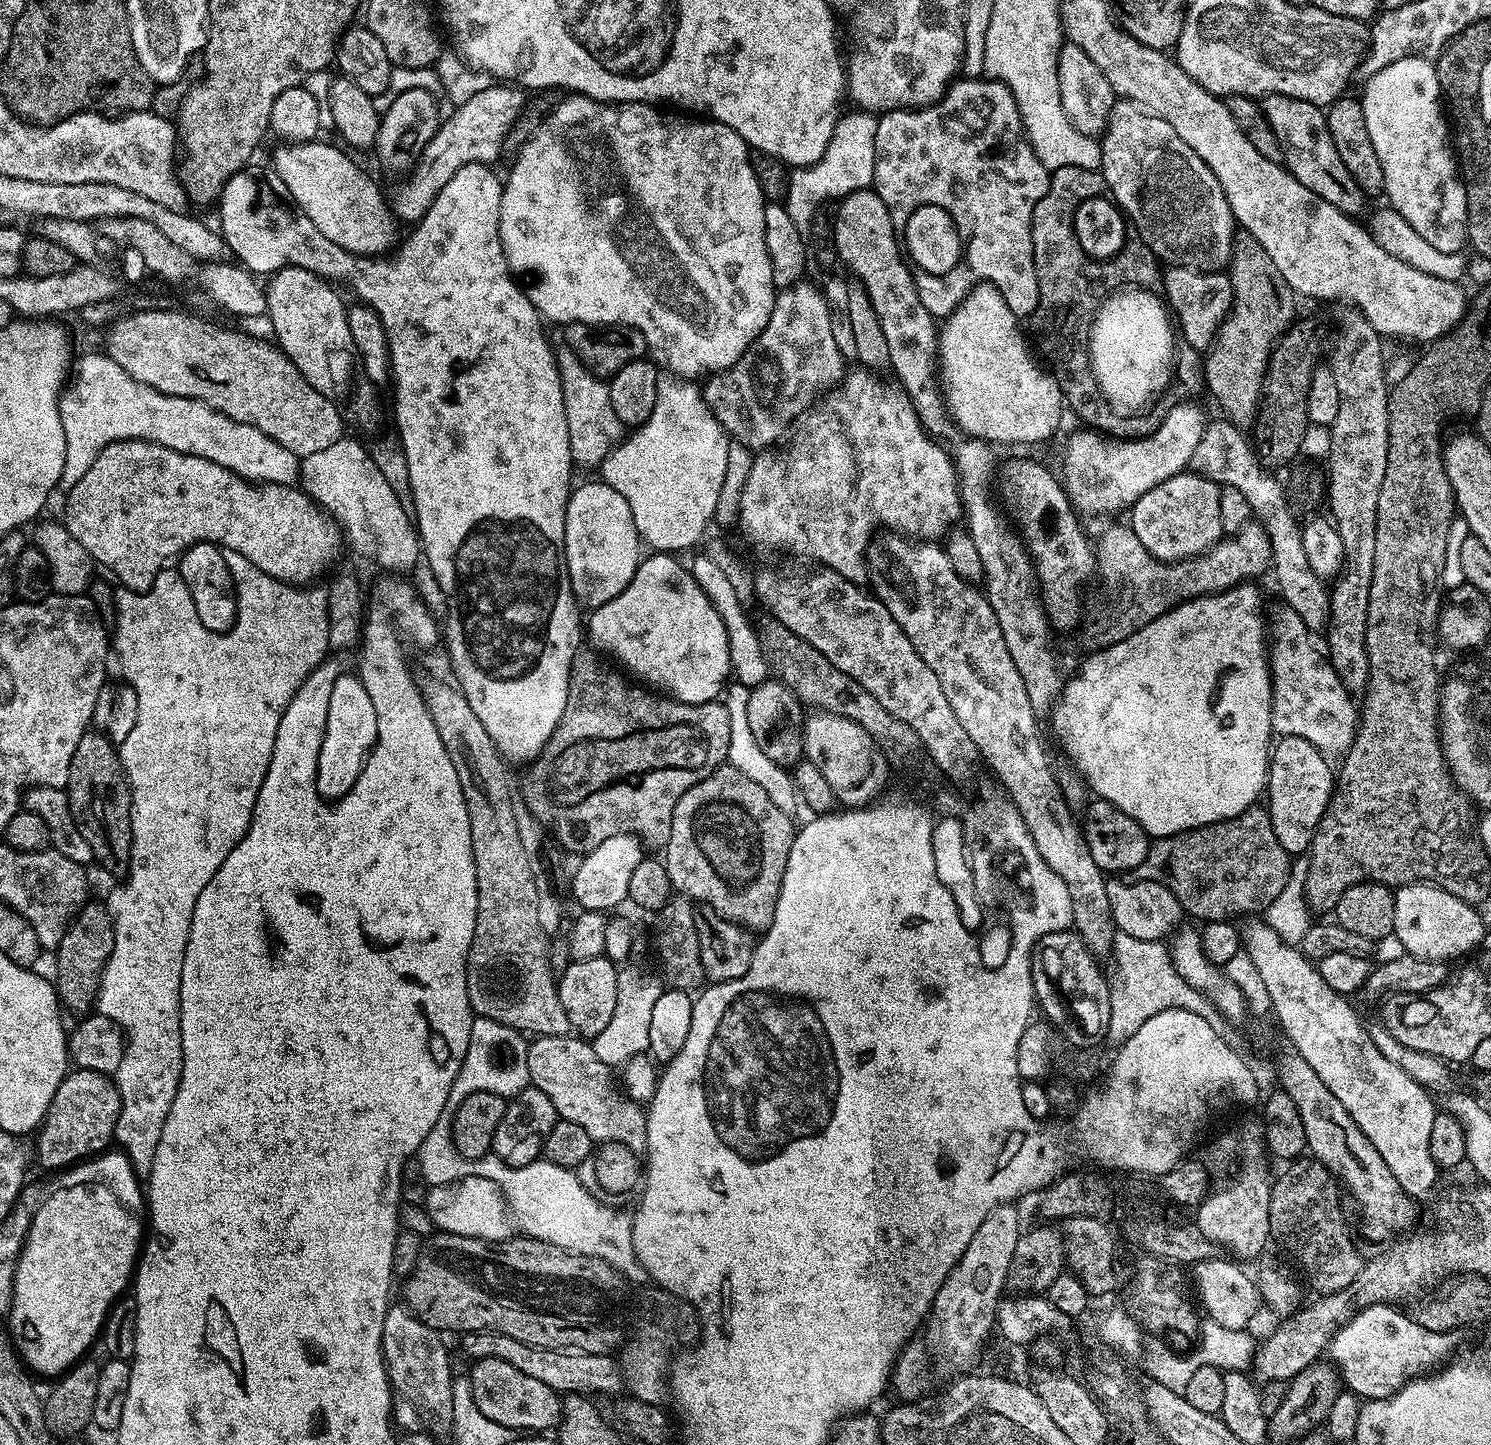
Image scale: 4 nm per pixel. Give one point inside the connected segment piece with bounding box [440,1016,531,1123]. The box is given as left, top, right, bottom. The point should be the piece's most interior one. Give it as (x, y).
(480, 1072)

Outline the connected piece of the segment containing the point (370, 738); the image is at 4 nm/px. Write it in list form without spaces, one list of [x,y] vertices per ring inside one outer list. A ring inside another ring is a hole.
[[[341,674],[335,680],[327,703],[326,730],[320,745],[324,748],[324,756],[320,756],[320,776],[324,776],[320,788],[324,788],[324,792],[340,792],[344,784],[352,784],[352,776],[356,776],[356,767],[359,767],[359,755],[377,740],[377,715],[367,685],[353,676]]]

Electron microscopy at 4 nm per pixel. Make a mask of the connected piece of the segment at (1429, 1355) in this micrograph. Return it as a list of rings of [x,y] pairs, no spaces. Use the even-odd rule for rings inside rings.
[[[1390,1304],[1370,1306],[1350,1318],[1350,1322],[1339,1328],[1328,1343],[1327,1359],[1338,1369],[1343,1387],[1356,1396],[1364,1396],[1365,1401],[1393,1396],[1409,1380],[1431,1373],[1453,1355],[1453,1333],[1426,1330],[1411,1315],[1406,1316],[1400,1311]]]

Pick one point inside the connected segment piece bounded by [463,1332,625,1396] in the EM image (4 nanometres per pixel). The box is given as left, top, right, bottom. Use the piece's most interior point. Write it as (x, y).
(566, 1371)

